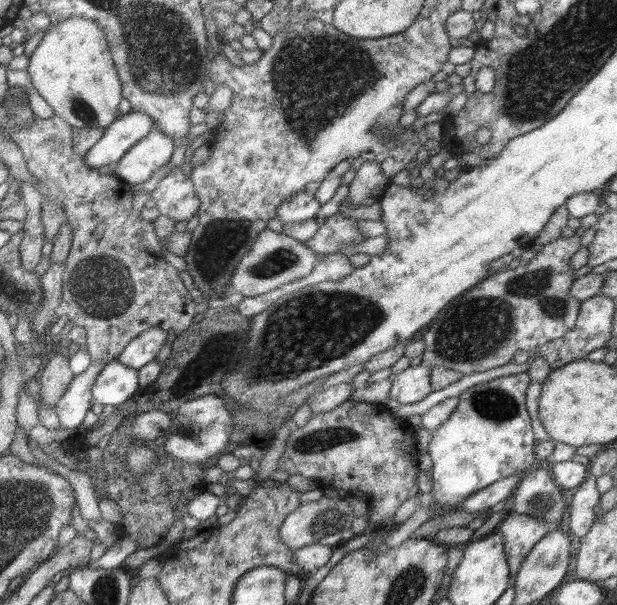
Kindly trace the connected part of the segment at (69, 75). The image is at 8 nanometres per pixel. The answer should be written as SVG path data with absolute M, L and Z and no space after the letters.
M70 16L58 24L50 24L28 59L28 75L33 87L53 110L53 114L74 130L85 127L104 130L120 116L117 110L118 102L122 100L122 87L112 63L105 35L94 20Z

